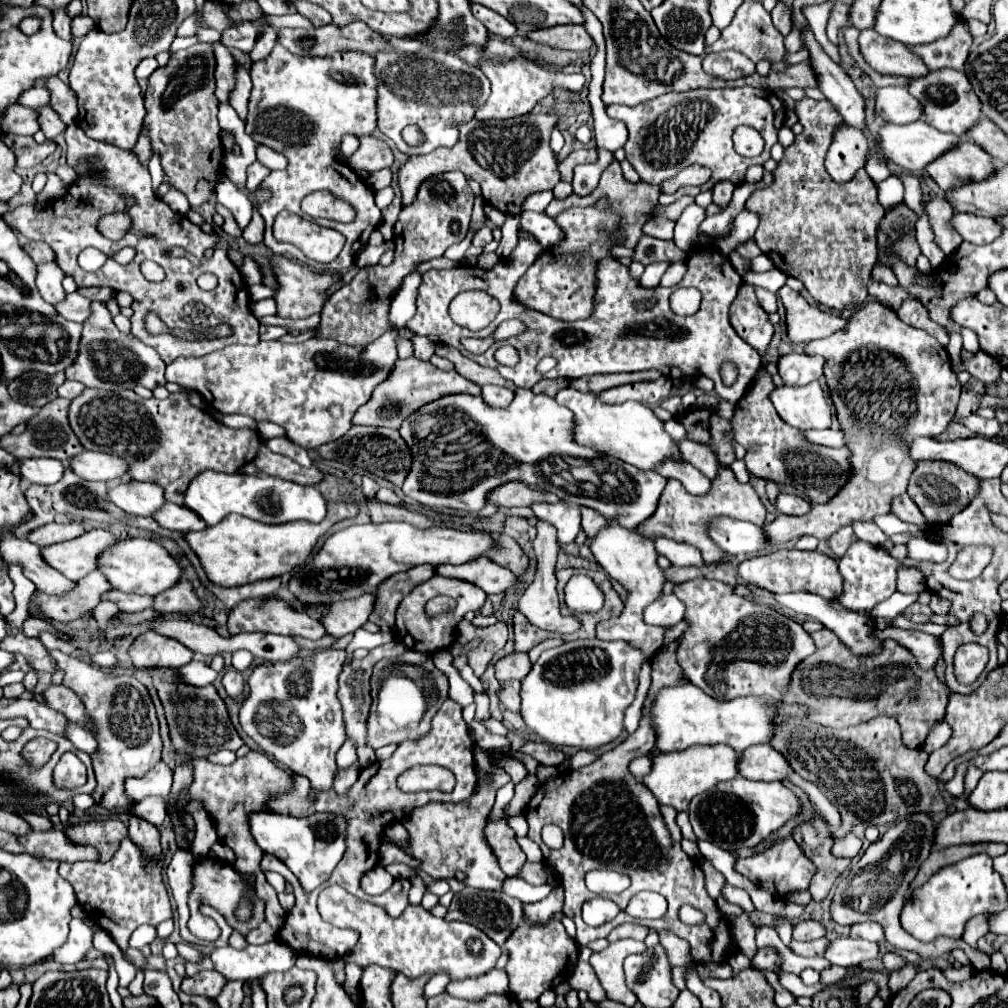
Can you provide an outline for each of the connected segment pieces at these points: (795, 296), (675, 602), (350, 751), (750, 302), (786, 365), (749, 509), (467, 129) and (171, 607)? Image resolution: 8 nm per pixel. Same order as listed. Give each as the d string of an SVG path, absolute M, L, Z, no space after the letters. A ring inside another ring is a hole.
M782 286L778 294L786 308L786 328L792 344L806 344L810 340L820 340L846 328L848 318L822 312L820 308L810 304L800 292Z
M674 594L660 596L650 606L644 608L644 622L646 624L670 628L672 624L678 624L682 618L684 618L684 604Z
M346 740L346 744L342 744L342 748L338 750L338 766L340 768L348 768L356 762L356 748L354 748L354 740Z
M742 284L742 288L738 290L738 296L730 306L730 324L736 330L736 334L744 342L754 346L758 354L764 358L766 346L774 334L774 326L768 322L768 314L760 308L754 296L754 286Z
M786 354L778 358L778 374L788 386L804 386L822 376L824 360L822 356L806 354Z
M720 466L718 476L712 480L710 490L702 496L692 496L678 480L670 478L664 492L662 492L658 510L654 512L654 516L650 520L646 520L638 528L638 532L646 534L648 538L660 534L660 536L672 538L676 542L696 546L696 548L702 550L702 556L704 556L706 562L718 562L722 558L722 550L718 546L714 546L710 538L706 538L706 522L712 516L730 516L730 518L736 518L736 520L746 520L746 522L762 526L764 518L766 518L766 508L764 508L760 496L756 494L756 490L750 484L738 482L730 468Z
M528 112L510 120L470 120L460 124L460 138L454 148L436 148L424 156L410 156L398 170L398 184L402 192L402 204L410 204L416 198L418 184L428 176L460 170L468 178L476 180L482 188L484 200L504 214L520 214L524 200L530 194L552 190L560 181L556 168L558 156L550 148L550 132L556 126L556 112Z
M180 580L174 588L168 588L166 592L158 594L158 596L154 598L152 608L154 608L156 612L160 612L160 616L156 618L156 620L160 620L160 618L166 618L166 616L170 616L170 614L190 614L190 612L198 612L198 610L200 610L200 600L198 600L198 596L194 594L192 584L190 584L188 580Z

